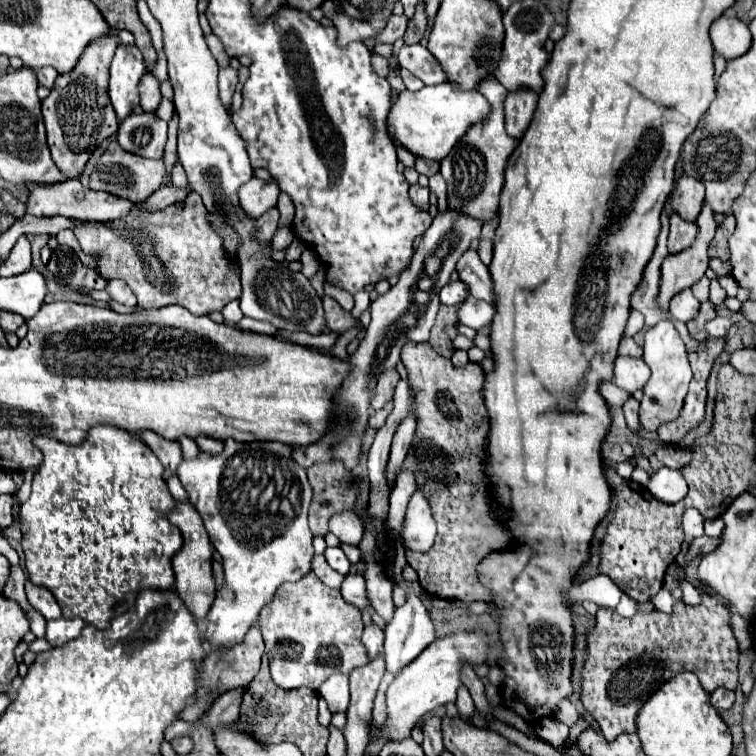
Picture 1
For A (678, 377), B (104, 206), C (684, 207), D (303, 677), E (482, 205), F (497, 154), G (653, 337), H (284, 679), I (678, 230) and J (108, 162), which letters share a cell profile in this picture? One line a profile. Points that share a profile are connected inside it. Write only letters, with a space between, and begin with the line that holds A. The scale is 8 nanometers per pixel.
A G
B
C
D H
E F
I
J

